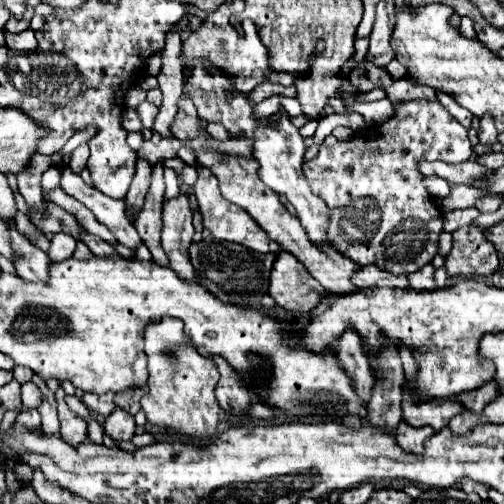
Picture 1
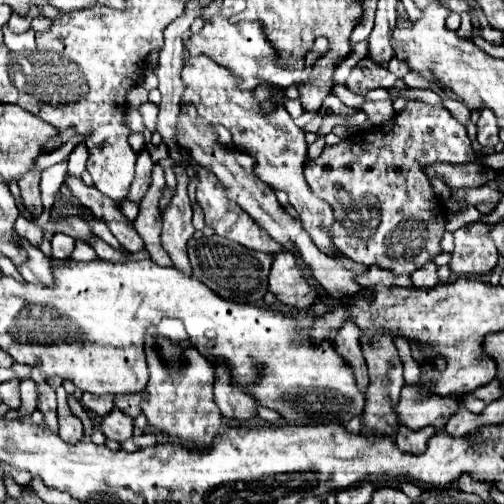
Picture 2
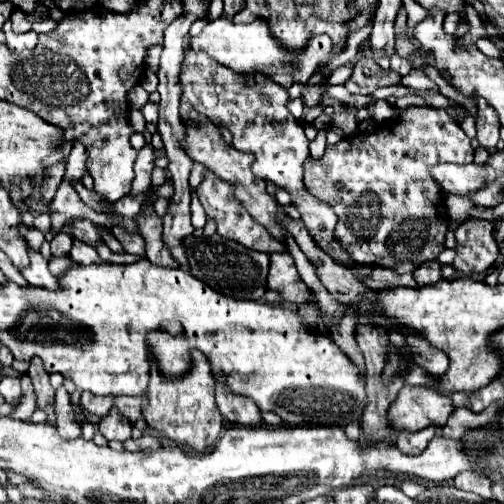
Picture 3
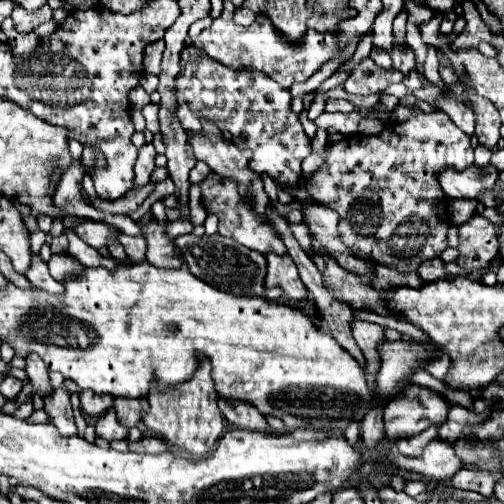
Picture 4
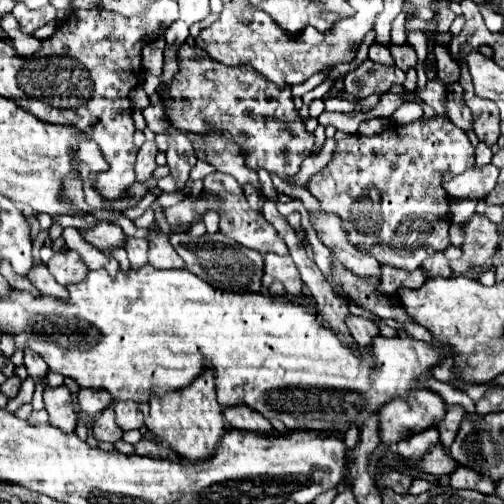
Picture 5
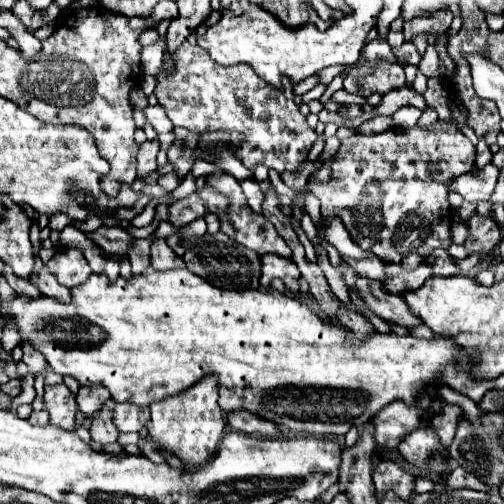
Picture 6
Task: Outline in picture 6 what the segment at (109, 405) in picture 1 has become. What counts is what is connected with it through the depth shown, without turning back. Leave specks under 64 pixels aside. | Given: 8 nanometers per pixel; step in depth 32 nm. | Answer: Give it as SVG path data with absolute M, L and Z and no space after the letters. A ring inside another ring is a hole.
M90 384L90 386L80 386L78 394L76 394L76 402L78 402L78 410L84 412L86 416L92 416L94 412L98 412L104 402L108 400L108 390L104 390L100 384Z

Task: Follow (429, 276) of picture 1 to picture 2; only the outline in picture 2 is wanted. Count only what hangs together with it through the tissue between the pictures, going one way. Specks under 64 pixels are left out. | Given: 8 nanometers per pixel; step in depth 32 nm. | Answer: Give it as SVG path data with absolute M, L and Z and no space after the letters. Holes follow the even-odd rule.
M426 262L422 268L412 272L412 282L416 288L432 288L438 284L438 266L434 262Z

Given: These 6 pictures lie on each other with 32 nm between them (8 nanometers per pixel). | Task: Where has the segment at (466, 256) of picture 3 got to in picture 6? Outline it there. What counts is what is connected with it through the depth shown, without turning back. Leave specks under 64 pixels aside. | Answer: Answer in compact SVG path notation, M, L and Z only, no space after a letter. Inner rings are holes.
M474 214L468 220L468 228L470 228L470 236L464 242L468 256L474 252L492 252L502 238L498 224L490 218L480 216L480 214Z

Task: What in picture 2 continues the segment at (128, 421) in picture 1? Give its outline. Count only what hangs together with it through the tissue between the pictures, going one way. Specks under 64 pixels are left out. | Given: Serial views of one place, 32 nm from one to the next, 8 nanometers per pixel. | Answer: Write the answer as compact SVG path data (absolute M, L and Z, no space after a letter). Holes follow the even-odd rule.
M114 408L108 416L104 416L100 430L104 432L104 436L108 440L116 440L116 442L124 442L128 438L132 438L132 430L134 430L134 422L130 416L124 416L118 408Z

